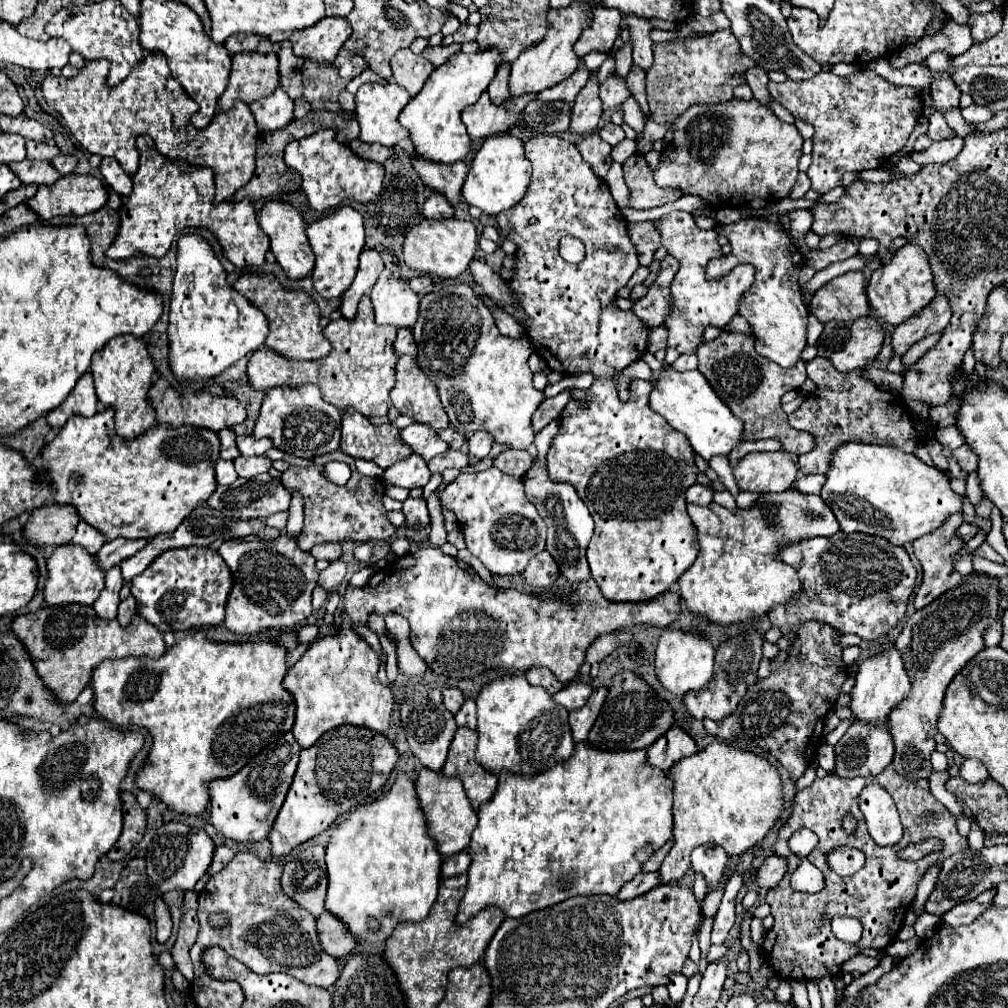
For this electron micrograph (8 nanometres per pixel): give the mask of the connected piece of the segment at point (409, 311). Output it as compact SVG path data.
M378 279L370 291L370 299L378 325L394 325L396 329L412 329L418 319L418 295L400 279Z

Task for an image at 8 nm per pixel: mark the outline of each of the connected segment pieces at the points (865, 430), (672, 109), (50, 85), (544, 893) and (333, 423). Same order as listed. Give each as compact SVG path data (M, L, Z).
M814 357L806 363L808 377L816 383L816 391L804 399L804 403L790 415L790 425L814 435L816 447L798 457L798 469L808 473L826 473L832 451L844 443L878 443L896 445L906 453L914 453L924 443L924 435L916 429L912 415L896 391L884 391L868 381L860 371L838 371L824 357Z
M730 29L694 41L654 43L654 65L650 73L646 73L650 119L656 123L670 123L690 105L734 99L734 87L746 83L744 75L750 67L756 67L756 61L742 53Z
M148 53L118 87L106 85L109 69L110 62L105 59L88 61L74 79L48 75L42 81L44 99L86 151L100 157L114 157L126 175L134 175L138 169L136 137L150 135L156 149L170 161L182 159L190 165L210 167L214 171L216 205L232 199L232 195L252 179L258 127L249 105L236 101L230 115L216 113L208 127L196 129L190 125L196 103L182 91L182 85L172 79L162 55Z
M578 743L574 749L574 755L566 763L556 763L550 771L536 775L534 779L518 779L516 775L506 775L506 773L498 775L498 789L494 797L482 803L478 809L478 825L468 845L468 855L472 859L466 873L468 885L466 885L466 893L454 923L464 925L470 917L474 917L486 907L498 907L504 911L506 917L518 919L532 911L552 907L574 895L616 895L626 881L630 881L636 873L640 873L642 863L648 861L672 837L672 789L670 787L672 787L672 781L666 777L666 771L654 771L654 767L646 765L646 751L618 751L618 753L594 751L592 747L586 747L586 743Z
M310 383L302 387L276 387L266 391L260 417L254 425L254 437L256 439L268 437L272 445L280 451L294 457L312 459L338 449L340 425L342 425L342 411L326 403L318 387Z

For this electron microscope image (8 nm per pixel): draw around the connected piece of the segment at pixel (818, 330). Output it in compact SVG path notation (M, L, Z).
M810 313L810 321L808 321L808 345L816 345L818 337L824 331L824 323L820 323L812 313Z

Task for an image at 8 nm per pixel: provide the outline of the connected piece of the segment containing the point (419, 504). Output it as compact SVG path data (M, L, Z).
M408 497L404 501L404 515L406 515L406 527L418 531L418 529L424 529L430 525L430 515L428 515L428 509L426 509L426 501L420 497L420 499L412 499Z

